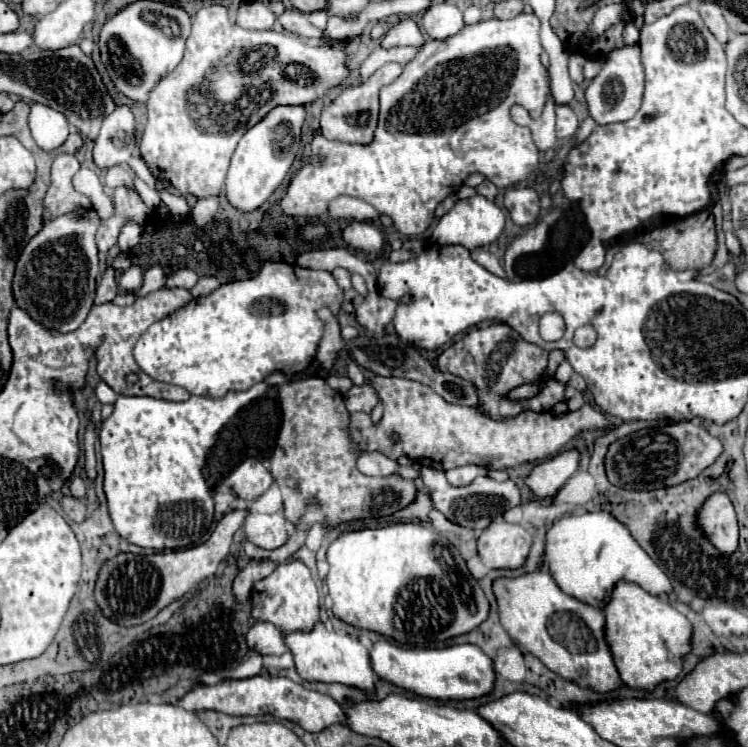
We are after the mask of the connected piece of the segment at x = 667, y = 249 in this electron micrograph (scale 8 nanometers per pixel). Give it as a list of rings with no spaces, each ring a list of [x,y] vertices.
[[[703,209],[699,213],[693,213],[689,217],[683,217],[671,225],[659,227],[649,233],[651,237],[651,249],[661,251],[667,265],[675,271],[685,269],[705,269],[711,265],[715,251],[717,251],[717,233],[715,233],[715,219],[709,209]]]

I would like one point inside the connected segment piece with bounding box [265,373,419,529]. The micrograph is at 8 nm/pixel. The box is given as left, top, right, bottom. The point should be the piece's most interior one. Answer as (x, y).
(315, 462)

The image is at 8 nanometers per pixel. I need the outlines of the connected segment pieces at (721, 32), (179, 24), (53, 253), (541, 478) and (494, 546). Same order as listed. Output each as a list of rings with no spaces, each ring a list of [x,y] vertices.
[[[701,1],[701,3],[699,3],[699,13],[701,13],[707,29],[715,35],[715,39],[717,39],[721,45],[725,45],[725,43],[729,41],[729,35],[731,35],[731,33],[729,33],[729,27],[727,27],[725,19],[723,19],[721,7],[719,7],[717,3]]]
[[[137,1],[107,19],[99,35],[101,61],[115,87],[129,99],[145,103],[151,89],[183,59],[185,39],[191,33],[191,17],[161,1]]]
[[[77,207],[71,213],[47,221],[43,229],[27,243],[17,261],[13,277],[15,305],[27,309],[35,321],[53,331],[75,331],[87,319],[95,297],[95,279],[99,275],[95,233],[99,223],[101,219],[93,207]]]
[[[569,449],[557,453],[541,463],[537,463],[525,479],[525,485],[533,491],[537,499],[553,499],[559,489],[567,483],[567,479],[579,467],[579,451]]]
[[[495,519],[477,541],[479,557],[489,569],[519,569],[531,549],[531,535],[521,525]]]

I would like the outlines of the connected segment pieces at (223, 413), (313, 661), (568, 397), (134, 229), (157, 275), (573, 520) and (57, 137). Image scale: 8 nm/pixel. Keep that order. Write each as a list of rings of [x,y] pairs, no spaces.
[[[257,383],[249,391],[231,391],[223,399],[191,397],[175,403],[155,397],[125,397],[119,395],[115,411],[103,421],[101,427],[101,453],[105,467],[105,495],[109,501],[109,513],[117,533],[133,545],[149,549],[179,549],[201,541],[201,537],[213,525],[213,493],[205,481],[203,467],[211,453],[211,447],[219,439],[221,429],[253,399],[267,391],[267,383]]]
[[[323,623],[315,625],[311,633],[287,633],[285,635],[287,647],[295,655],[295,665],[305,681],[321,681],[321,683],[343,683],[349,687],[357,687],[365,693],[375,695],[377,675],[371,667],[369,651],[353,637],[345,633],[327,631]]]
[[[567,387],[567,391],[565,391],[565,403],[569,405],[569,411],[577,411],[585,403],[583,393],[577,391],[577,389],[573,389],[573,387]]]
[[[125,225],[125,229],[119,235],[117,245],[121,247],[121,251],[129,251],[133,245],[139,243],[139,237],[141,237],[141,227],[139,225]]]
[[[151,267],[143,275],[143,285],[137,291],[137,297],[143,297],[143,295],[147,295],[151,291],[157,291],[161,287],[165,287],[165,273],[161,271],[161,267]]]
[[[607,511],[567,515],[559,519],[547,531],[545,559],[549,565],[549,573],[563,589],[563,593],[597,609],[603,609],[609,603],[611,591],[617,581],[635,583],[651,595],[669,595],[673,591],[667,575],[641,549],[631,533]]]
[[[33,103],[29,115],[29,127],[33,139],[43,151],[57,149],[59,145],[65,143],[69,135],[69,123],[65,115],[41,103]]]

